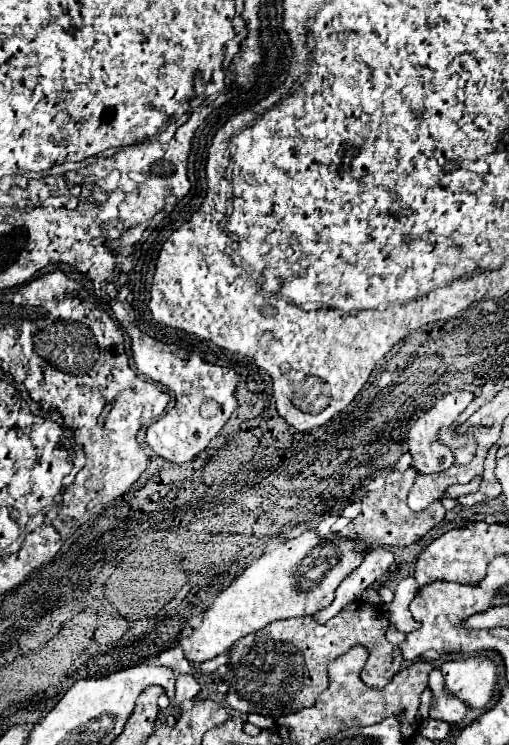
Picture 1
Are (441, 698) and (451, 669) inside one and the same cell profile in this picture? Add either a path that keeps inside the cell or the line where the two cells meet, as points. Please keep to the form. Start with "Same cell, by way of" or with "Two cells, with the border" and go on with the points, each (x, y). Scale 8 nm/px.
Two cells, with the border (437, 668), (444, 677), (445, 687), (452, 694), (459, 696), (460, 700), (462, 700), (462, 702), (465, 702), (465, 705), (467, 705)

